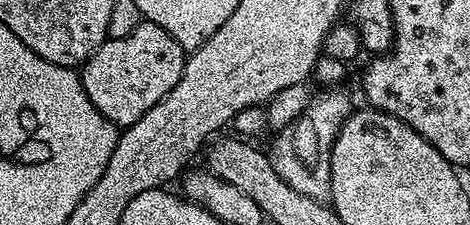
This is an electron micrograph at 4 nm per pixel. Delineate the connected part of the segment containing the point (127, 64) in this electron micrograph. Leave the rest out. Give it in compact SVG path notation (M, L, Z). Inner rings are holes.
M144 20L129 36L108 38L94 50L81 67L83 87L103 118L116 128L126 128L141 120L181 80L184 61L182 44L165 28Z

